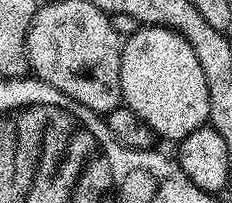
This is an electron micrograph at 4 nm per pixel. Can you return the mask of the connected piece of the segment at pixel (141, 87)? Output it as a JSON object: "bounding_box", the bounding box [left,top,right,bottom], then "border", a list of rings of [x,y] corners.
{"bounding_box":[121,27,209,143],"border":[[[141,27],[124,40],[121,91],[125,104],[153,127],[156,138],[178,143],[208,124],[209,87],[205,87],[205,71],[201,71],[193,47],[172,29]]]}

